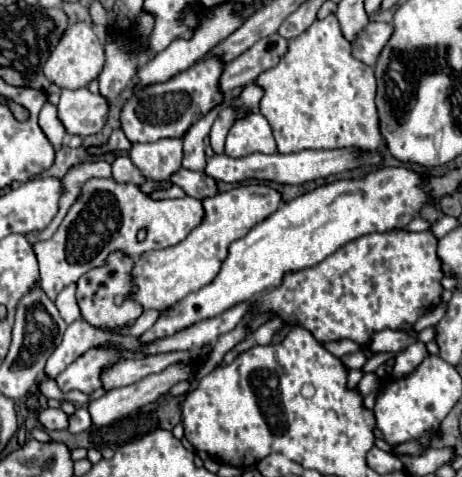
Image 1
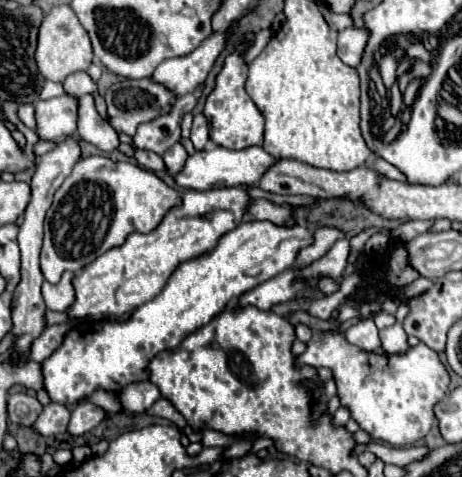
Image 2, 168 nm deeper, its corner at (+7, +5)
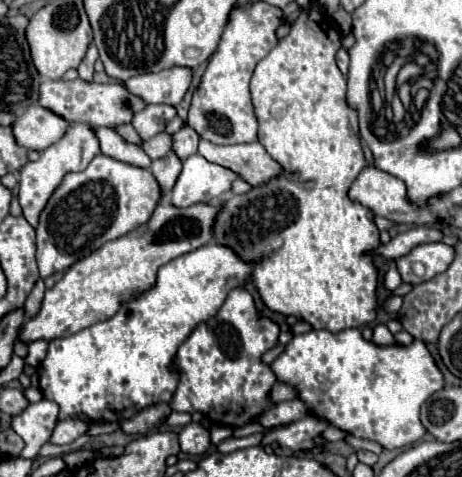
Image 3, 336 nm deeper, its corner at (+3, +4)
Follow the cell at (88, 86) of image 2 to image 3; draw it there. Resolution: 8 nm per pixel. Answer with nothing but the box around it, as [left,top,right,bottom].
[77,45,97,81]

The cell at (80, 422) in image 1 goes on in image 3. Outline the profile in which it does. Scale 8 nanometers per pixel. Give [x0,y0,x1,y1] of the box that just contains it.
[13,399,59,459]

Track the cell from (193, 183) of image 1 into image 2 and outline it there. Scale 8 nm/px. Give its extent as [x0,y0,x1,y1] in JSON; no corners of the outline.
[131,144,165,172]

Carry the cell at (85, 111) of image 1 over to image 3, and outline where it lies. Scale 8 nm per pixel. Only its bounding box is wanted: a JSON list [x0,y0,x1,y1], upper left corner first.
[13,105,69,151]

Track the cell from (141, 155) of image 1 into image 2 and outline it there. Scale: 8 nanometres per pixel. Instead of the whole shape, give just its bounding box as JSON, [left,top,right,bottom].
[133,90,201,156]

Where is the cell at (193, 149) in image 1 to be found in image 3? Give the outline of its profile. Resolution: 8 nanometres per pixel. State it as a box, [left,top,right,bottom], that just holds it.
[151,151,181,203]

